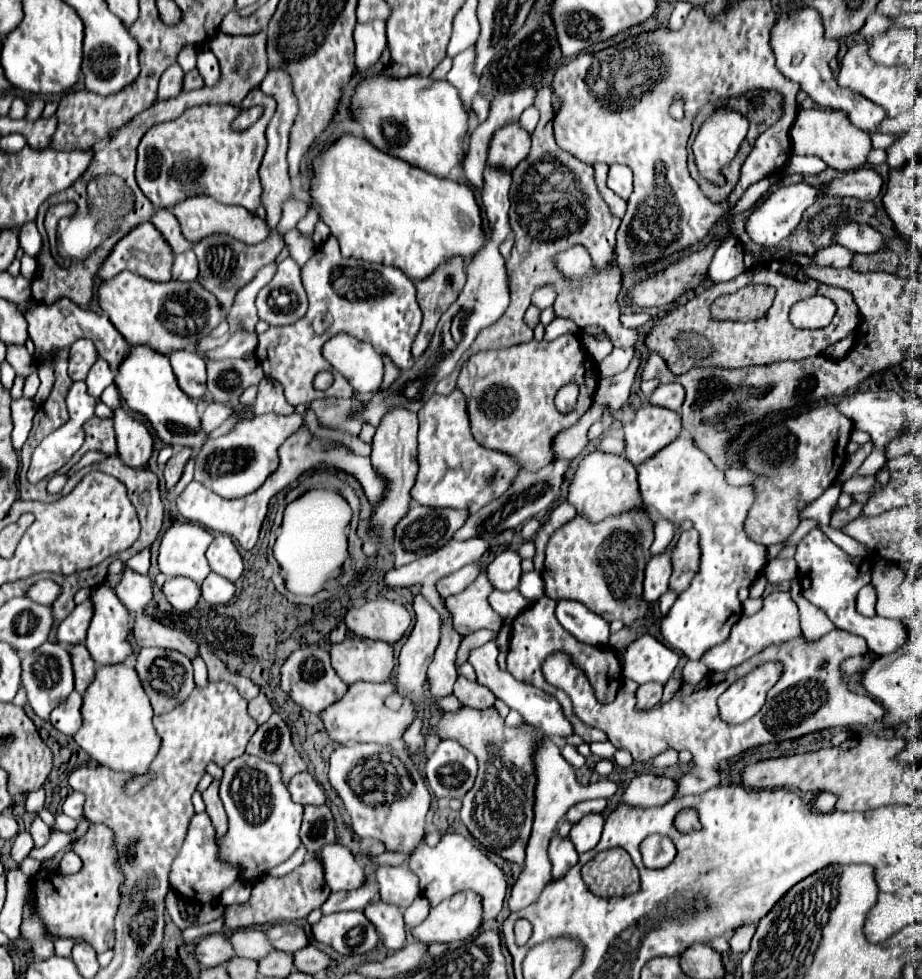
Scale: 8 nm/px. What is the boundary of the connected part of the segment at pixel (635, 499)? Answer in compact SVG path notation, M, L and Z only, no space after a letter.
M604 452L586 454L580 460L576 474L568 486L568 502L576 508L578 516L588 518L590 522L600 522L604 520L604 516L614 516L616 512L642 506L636 482L636 466L618 454Z

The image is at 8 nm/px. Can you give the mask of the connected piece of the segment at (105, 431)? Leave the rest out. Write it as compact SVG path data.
M90 418L84 422L84 434L86 440L82 447L74 454L68 463L66 463L59 471L58 474L66 474L72 465L77 463L81 457L90 450L98 450L106 456L116 456L116 438L114 438L114 428L112 428L112 418Z

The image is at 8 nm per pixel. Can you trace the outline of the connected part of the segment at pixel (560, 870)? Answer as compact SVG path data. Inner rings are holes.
M554 836L550 842L550 848L548 848L548 856L552 862L554 880L564 878L564 874L578 862L578 854L576 854L576 850L568 838L560 840L558 836Z

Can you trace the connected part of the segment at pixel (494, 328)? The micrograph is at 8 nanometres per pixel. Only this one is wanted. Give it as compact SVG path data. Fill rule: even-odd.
M536 88L534 106L540 110L540 122L532 134L532 150L512 170L510 186L510 226L514 230L516 244L506 264L512 300L504 316L496 324L484 328L462 358L468 358L478 350L502 350L526 342L526 324L522 318L530 306L532 292L542 284L552 284L558 292L554 302L556 316L568 318L574 324L580 324L580 328L602 328L616 348L634 346L638 340L638 332L634 328L624 328L618 320L622 272L616 266L616 230L620 220L608 212L608 206L596 188L592 164L580 162L556 144L552 136L552 92L548 88ZM576 244L582 244L588 250L594 268L592 278L584 280L580 288L574 288L574 282L556 266L556 254Z

